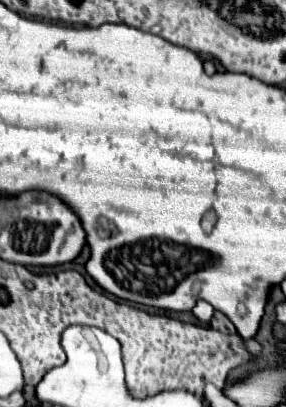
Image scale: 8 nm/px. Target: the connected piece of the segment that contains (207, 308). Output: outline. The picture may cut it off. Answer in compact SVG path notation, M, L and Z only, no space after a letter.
M197 303L197 307L193 309L193 315L195 315L199 321L209 323L211 317L213 317L213 311L215 311L215 309L213 309L209 303Z

